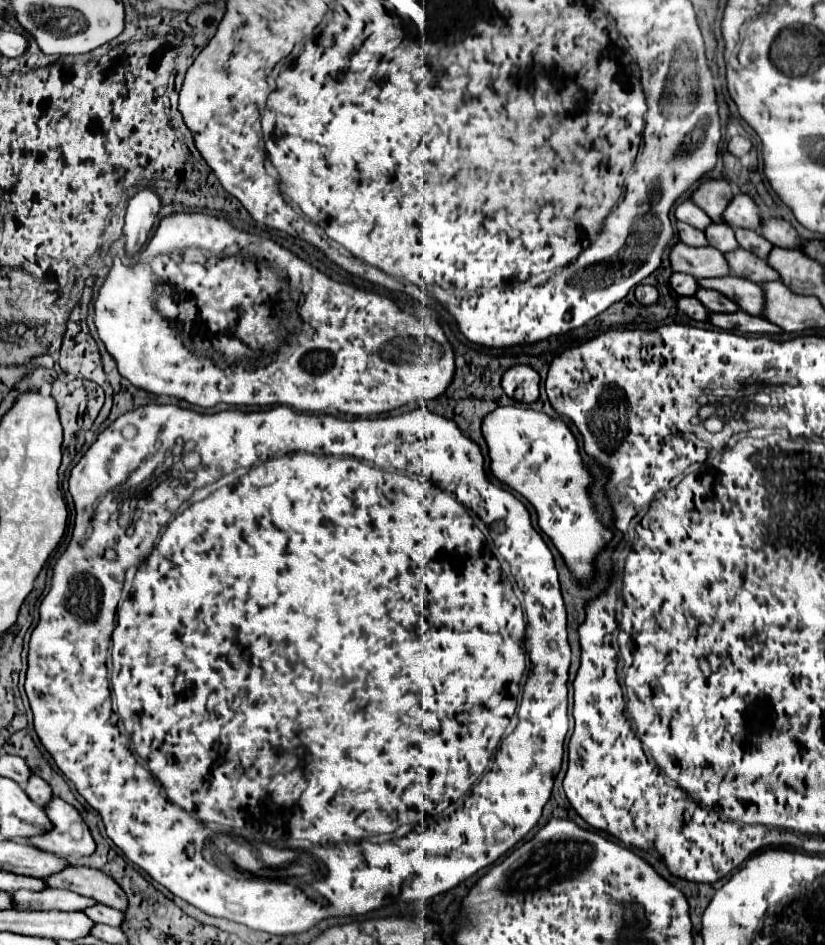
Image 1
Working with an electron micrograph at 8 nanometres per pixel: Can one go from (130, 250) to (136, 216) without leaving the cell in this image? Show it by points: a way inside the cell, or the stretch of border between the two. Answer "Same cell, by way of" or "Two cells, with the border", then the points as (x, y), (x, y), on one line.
Same cell, by way of (133, 233)

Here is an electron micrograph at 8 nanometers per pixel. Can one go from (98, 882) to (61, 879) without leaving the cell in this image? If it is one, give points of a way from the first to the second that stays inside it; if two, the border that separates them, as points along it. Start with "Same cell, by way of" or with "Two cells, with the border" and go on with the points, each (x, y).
Same cell, by way of (80, 879)

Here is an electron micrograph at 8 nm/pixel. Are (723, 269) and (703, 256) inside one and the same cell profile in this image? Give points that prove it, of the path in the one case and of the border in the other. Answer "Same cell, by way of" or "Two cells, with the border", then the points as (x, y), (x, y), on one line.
Same cell, by way of (713, 265)

